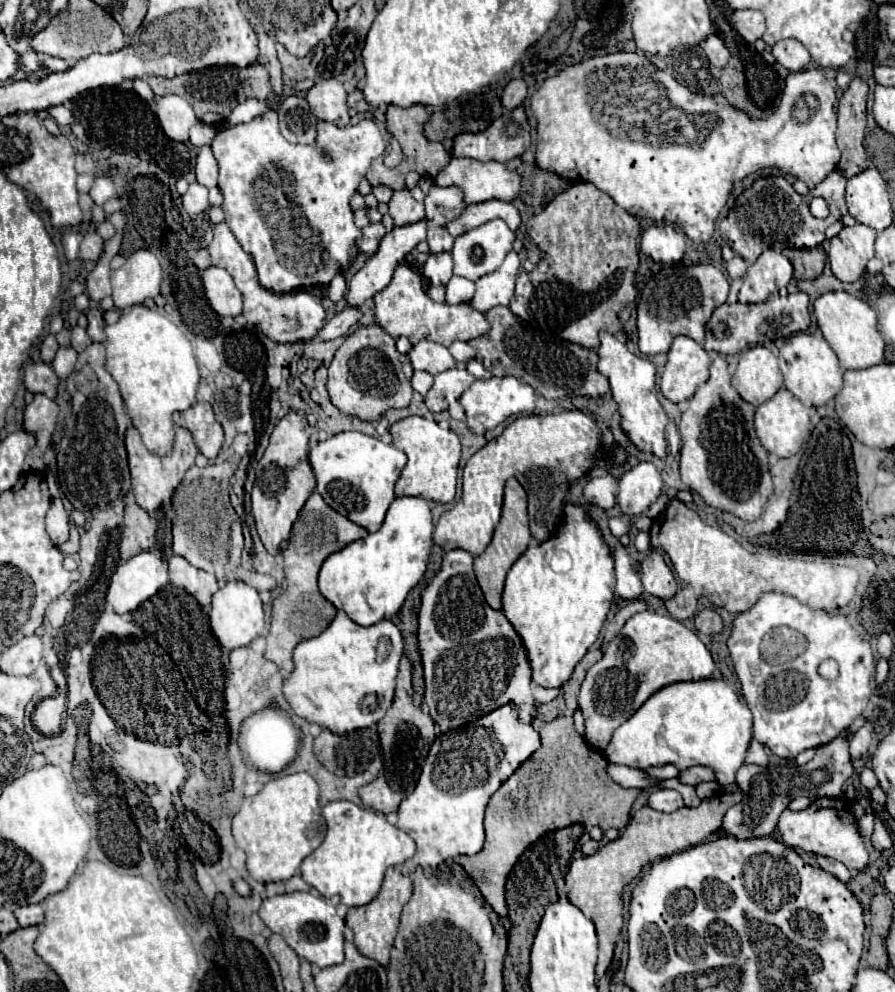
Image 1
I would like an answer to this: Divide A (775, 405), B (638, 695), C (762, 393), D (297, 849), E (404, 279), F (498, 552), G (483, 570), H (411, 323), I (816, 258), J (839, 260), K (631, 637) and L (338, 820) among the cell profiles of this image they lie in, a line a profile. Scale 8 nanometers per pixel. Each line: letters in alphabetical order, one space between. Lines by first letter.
A
B K
C
D
E H
F G
I
J
L

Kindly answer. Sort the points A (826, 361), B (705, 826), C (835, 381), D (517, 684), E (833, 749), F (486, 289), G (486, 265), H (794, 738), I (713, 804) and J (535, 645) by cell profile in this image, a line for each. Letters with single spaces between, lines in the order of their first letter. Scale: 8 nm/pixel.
A C
B I
D
E
F
G
H
J

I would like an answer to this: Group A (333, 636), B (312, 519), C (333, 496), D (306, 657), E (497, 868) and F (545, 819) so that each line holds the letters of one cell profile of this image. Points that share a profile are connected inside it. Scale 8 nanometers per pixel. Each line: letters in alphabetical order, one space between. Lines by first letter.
A D
B
C
E F

